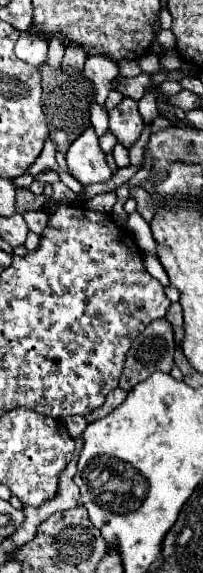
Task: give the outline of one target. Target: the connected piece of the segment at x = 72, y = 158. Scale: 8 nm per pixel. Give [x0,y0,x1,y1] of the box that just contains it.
[66,124,112,184]

